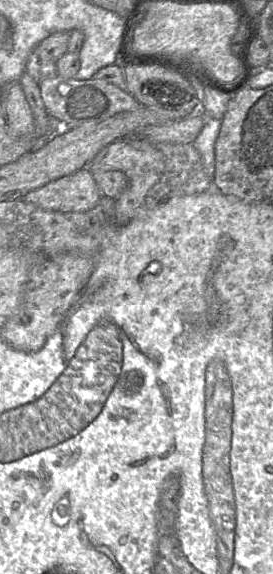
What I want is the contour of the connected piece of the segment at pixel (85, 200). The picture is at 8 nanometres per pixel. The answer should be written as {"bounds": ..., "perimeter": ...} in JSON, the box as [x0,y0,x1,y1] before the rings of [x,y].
{"bounds":[18,169,101,212],"perimeter":[[[81,169],[31,190],[18,199],[49,211],[85,212],[96,208],[101,198],[92,173]]]}

